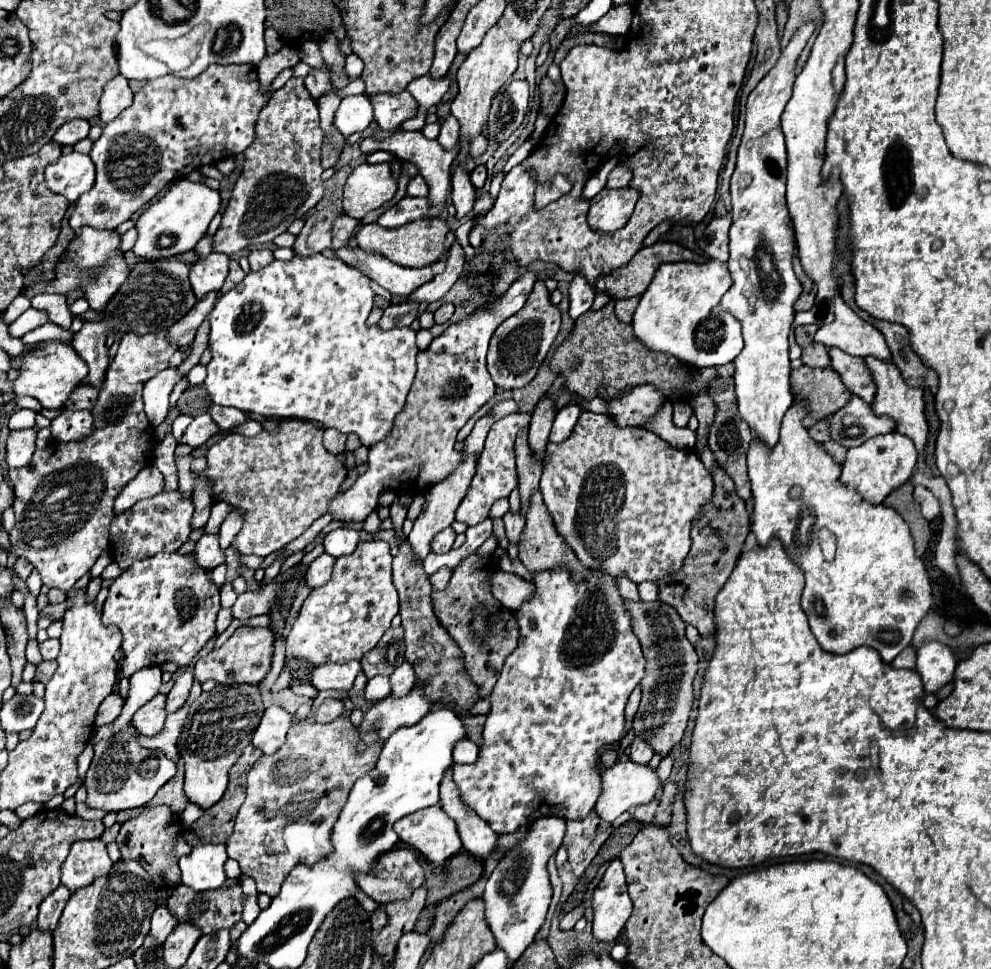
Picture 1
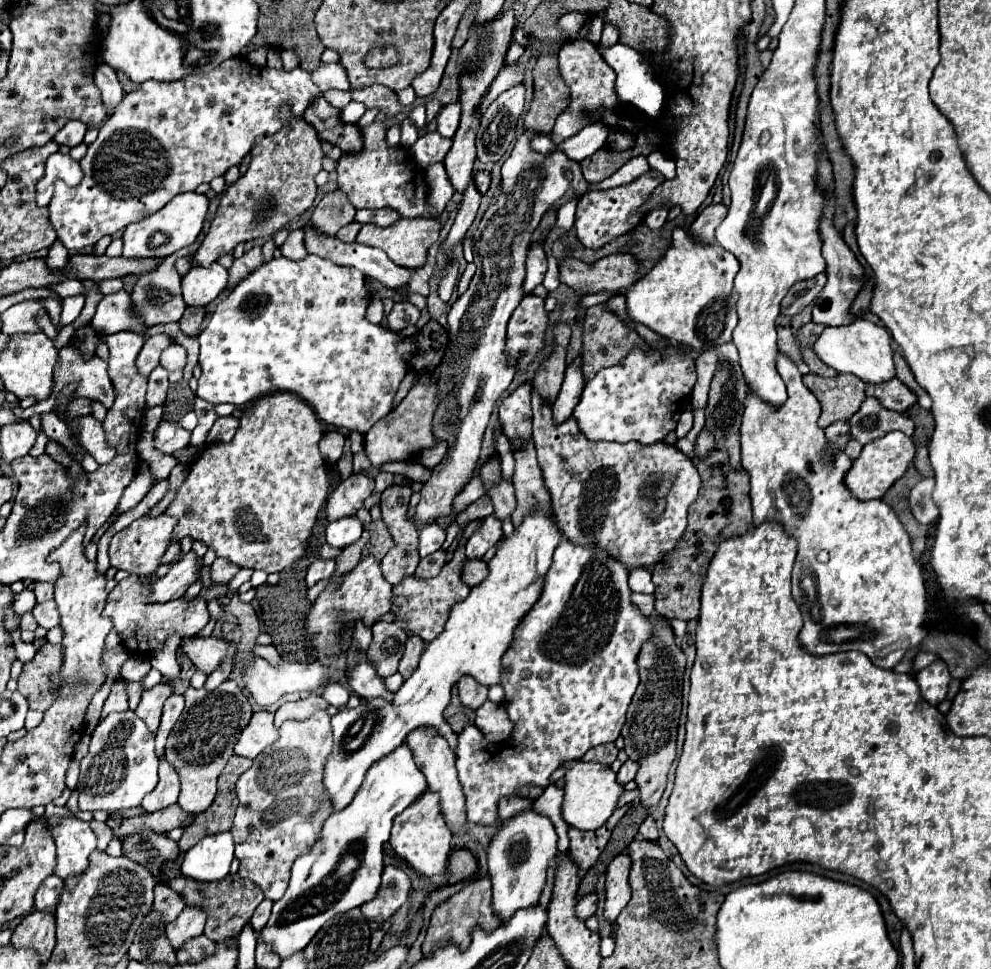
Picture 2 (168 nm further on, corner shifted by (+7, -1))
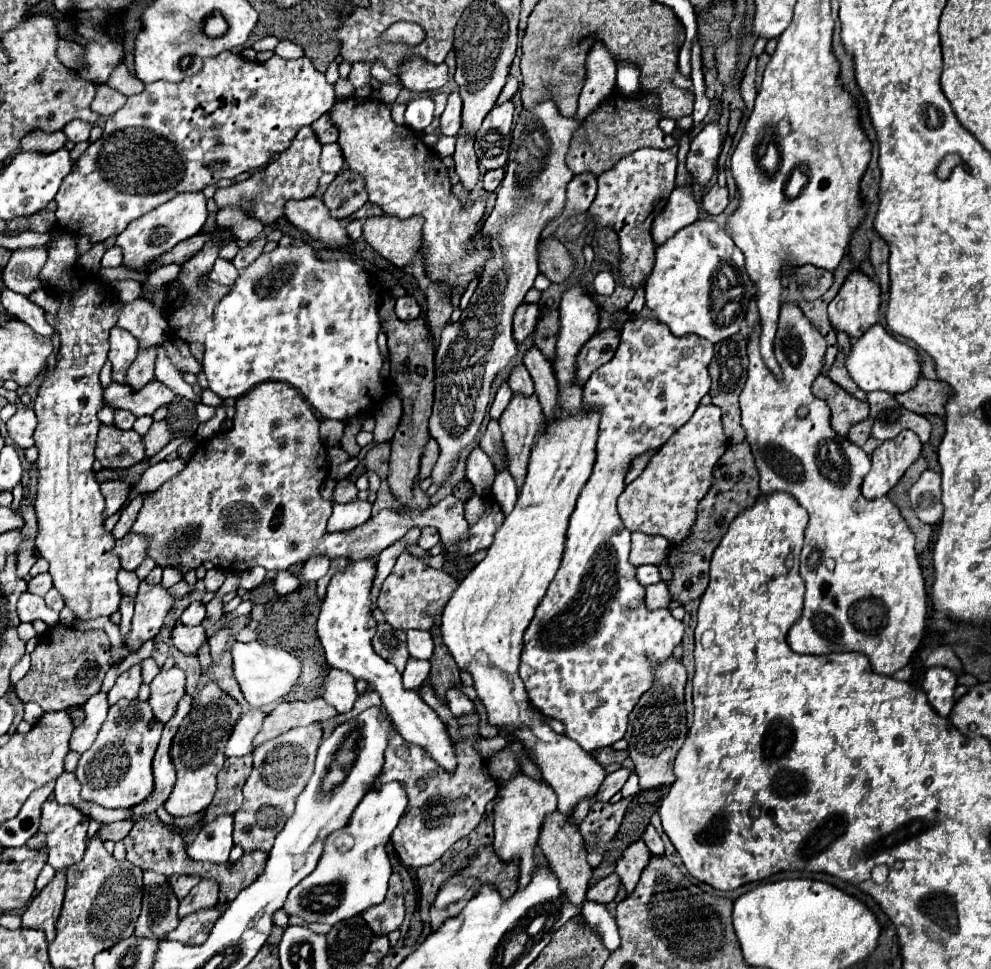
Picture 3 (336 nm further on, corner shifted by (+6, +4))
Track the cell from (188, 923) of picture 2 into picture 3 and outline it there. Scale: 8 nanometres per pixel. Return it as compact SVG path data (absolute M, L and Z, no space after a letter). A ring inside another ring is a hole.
M202 880L198 886L192 888L192 892L180 902L178 908L178 918L186 918L198 910L208 910L216 906L216 896L218 888L212 884L212 880Z

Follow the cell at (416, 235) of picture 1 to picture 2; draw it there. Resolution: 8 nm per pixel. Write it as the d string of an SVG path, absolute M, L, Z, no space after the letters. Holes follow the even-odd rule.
M417 217L417 219L399 219L397 223L389 225L389 227L377 227L373 223L367 223L361 227L357 241L363 245L371 245L371 247L379 247L387 253L387 257L397 263L399 267L405 269L417 269L421 265L425 265L427 259L427 249L439 239L439 221L431 219L431 217Z

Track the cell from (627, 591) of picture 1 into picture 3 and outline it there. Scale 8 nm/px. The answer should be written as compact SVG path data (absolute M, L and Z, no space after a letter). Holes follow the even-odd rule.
M658 582L658 584L646 588L646 606L650 610L668 608L668 604L670 604L670 596L668 596L668 588L664 582Z

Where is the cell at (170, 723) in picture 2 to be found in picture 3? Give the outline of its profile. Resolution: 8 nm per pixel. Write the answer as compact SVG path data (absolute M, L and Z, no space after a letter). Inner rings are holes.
M188 694L182 696L182 700L178 702L178 708L176 708L176 714L164 724L164 730L162 730L162 738L160 738L160 744L158 744L158 750L156 750L156 756L154 756L154 792L152 796L148 796L144 802L132 806L132 814L134 818L140 818L148 812L156 812L156 808L160 804L164 804L174 788L174 782L176 782L176 770L174 770L174 764L170 760L170 742L180 726L180 722L184 720L184 716L190 712L190 702L192 698Z

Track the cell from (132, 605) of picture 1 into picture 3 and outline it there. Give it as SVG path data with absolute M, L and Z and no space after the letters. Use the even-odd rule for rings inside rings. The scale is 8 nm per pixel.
M192 602L184 612L182 612L182 622L186 626L198 626L206 618L206 606L202 602Z

